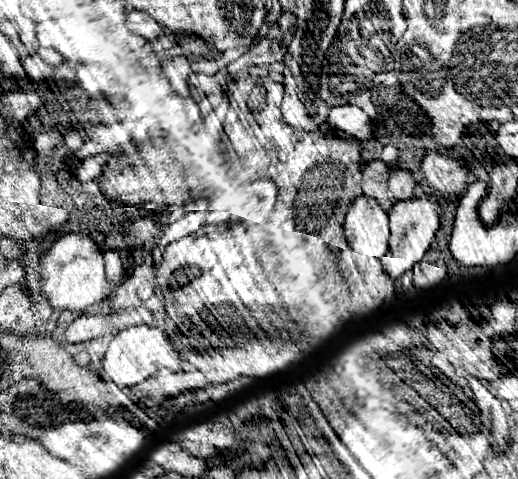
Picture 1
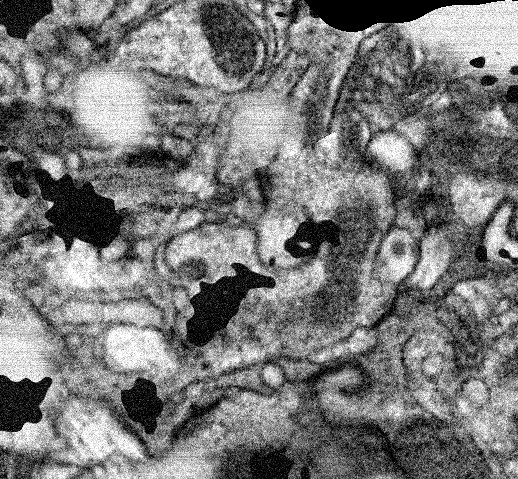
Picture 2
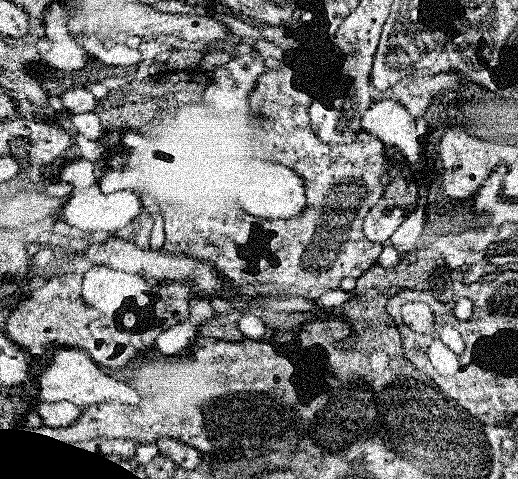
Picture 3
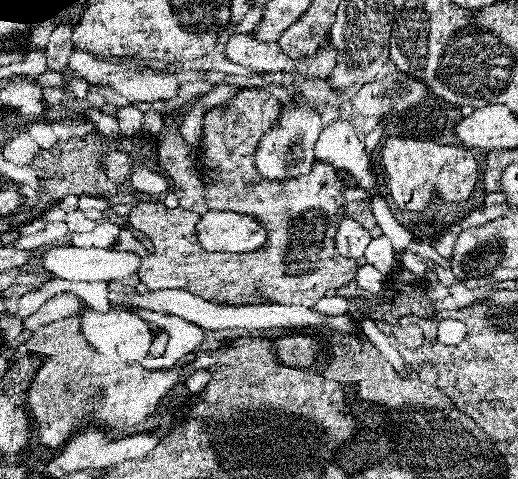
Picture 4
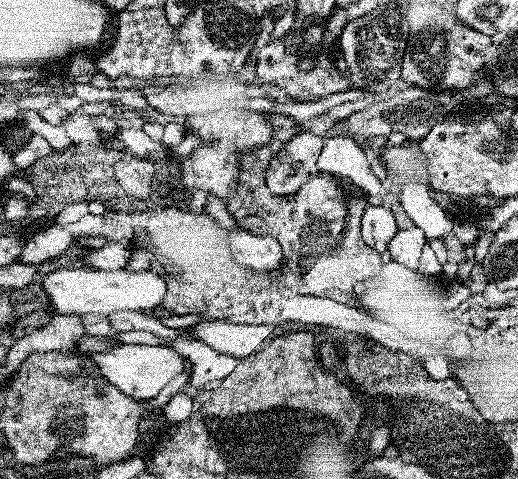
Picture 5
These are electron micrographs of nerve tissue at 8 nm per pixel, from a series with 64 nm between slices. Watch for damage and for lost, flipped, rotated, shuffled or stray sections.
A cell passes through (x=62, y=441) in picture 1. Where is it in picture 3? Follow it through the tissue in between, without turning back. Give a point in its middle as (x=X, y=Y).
(x=77, y=378)

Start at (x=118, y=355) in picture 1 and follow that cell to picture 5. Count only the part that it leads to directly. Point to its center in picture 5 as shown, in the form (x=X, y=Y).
(x=141, y=371)

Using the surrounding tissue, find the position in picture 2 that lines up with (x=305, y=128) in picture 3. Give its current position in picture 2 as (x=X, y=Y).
(x=309, y=170)

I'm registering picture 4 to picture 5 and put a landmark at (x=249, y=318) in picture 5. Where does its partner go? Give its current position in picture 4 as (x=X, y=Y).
(x=222, y=295)

